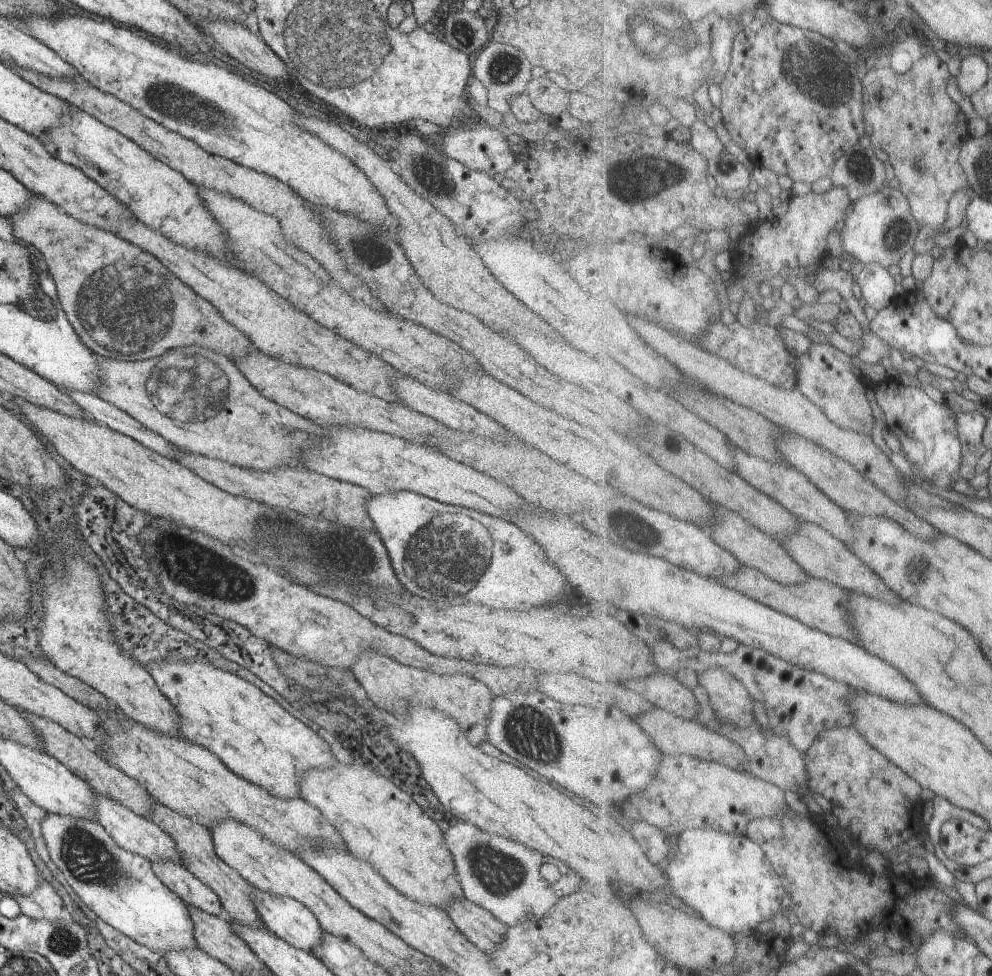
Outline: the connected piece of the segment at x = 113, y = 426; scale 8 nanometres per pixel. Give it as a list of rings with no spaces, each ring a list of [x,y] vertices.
[[[66,389],[64,393],[85,411],[93,421],[107,425],[111,430],[136,440],[139,444],[169,459],[179,460],[182,450],[168,443],[162,436],[145,428],[138,420],[101,400],[98,394]]]

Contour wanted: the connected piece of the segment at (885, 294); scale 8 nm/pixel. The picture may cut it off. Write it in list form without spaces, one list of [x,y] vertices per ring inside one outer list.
[[[871,263],[857,268],[863,297],[878,311],[885,310],[898,297],[898,278],[884,264]]]

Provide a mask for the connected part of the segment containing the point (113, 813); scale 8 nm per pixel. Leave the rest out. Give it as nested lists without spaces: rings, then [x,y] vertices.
[[[96,792],[95,794],[97,824],[102,826],[116,840],[118,846],[146,858],[151,863],[158,862],[158,860],[172,860],[176,864],[183,864],[182,858],[178,854],[178,848],[176,848],[176,842],[164,830],[161,830],[150,820],[136,815],[126,806],[122,806],[120,802],[110,800],[102,794],[98,795]]]

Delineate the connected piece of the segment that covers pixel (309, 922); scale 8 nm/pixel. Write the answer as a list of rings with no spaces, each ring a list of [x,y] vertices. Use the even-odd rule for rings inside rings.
[[[259,890],[254,896],[254,906],[268,931],[290,946],[312,953],[312,948],[322,942],[324,930],[304,904]]]

